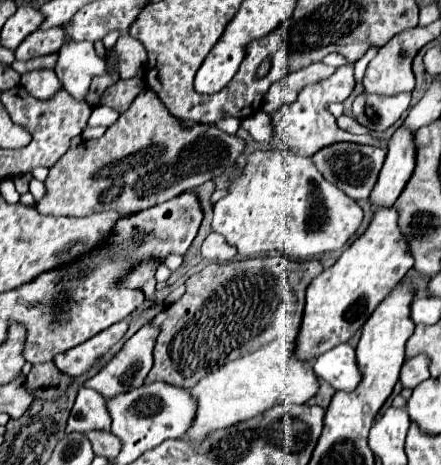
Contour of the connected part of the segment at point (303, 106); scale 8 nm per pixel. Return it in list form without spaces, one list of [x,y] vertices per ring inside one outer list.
[[[343,65],[339,67],[329,79],[325,79],[323,83],[315,83],[315,85],[309,85],[301,91],[299,99],[291,105],[285,105],[281,107],[279,111],[275,111],[271,117],[273,117],[273,123],[275,123],[275,135],[283,133],[283,135],[289,135],[293,139],[293,147],[297,149],[299,155],[305,155],[305,157],[311,157],[315,151],[319,151],[319,147],[327,147],[331,143],[341,143],[341,141],[349,141],[349,143],[367,143],[367,145],[379,145],[379,147],[387,147],[387,139],[379,139],[375,135],[351,135],[347,131],[343,131],[339,125],[337,125],[337,119],[331,115],[329,111],[329,104],[342,103],[351,89],[355,87],[355,79],[353,79],[353,67],[352,65]]]

